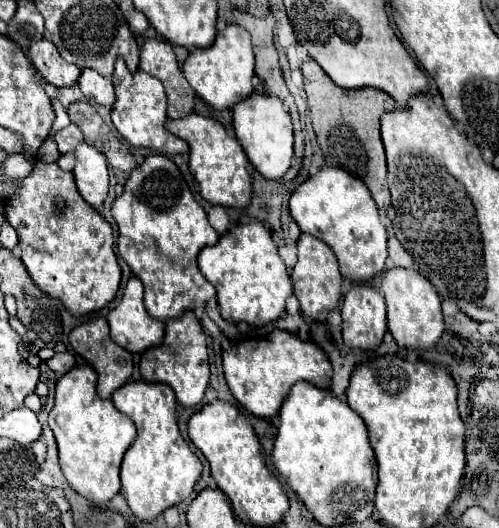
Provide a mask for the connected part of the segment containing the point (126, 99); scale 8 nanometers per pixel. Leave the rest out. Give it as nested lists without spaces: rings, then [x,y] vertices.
[[[116,59],[116,71],[114,71],[114,89],[116,89],[116,101],[112,105],[112,123],[116,125],[118,133],[134,147],[148,147],[164,155],[184,153],[188,151],[186,141],[172,135],[164,123],[166,123],[166,93],[160,83],[160,79],[136,71],[130,73],[126,69],[124,59]]]

